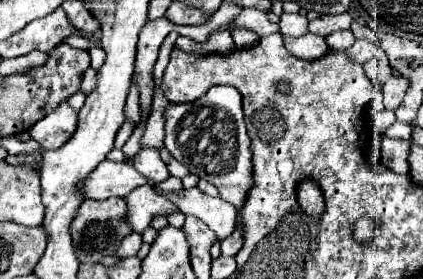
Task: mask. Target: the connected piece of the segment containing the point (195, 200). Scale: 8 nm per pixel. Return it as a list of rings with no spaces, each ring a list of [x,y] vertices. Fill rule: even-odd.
[[[197,188],[183,190],[181,194],[171,192],[167,196],[179,206],[179,210],[183,214],[203,220],[219,236],[219,240],[227,238],[235,230],[237,210],[233,204],[229,204],[221,198],[207,196],[207,194],[199,192]]]

